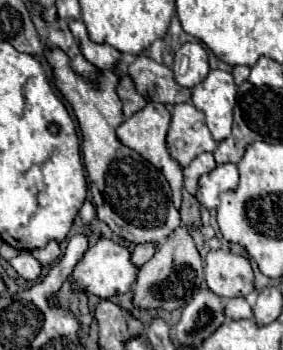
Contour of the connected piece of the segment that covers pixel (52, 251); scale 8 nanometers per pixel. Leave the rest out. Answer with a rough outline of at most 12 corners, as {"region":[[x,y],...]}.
{"region":[[55,242],[41,250],[33,250],[43,266],[61,256],[61,246]]}

